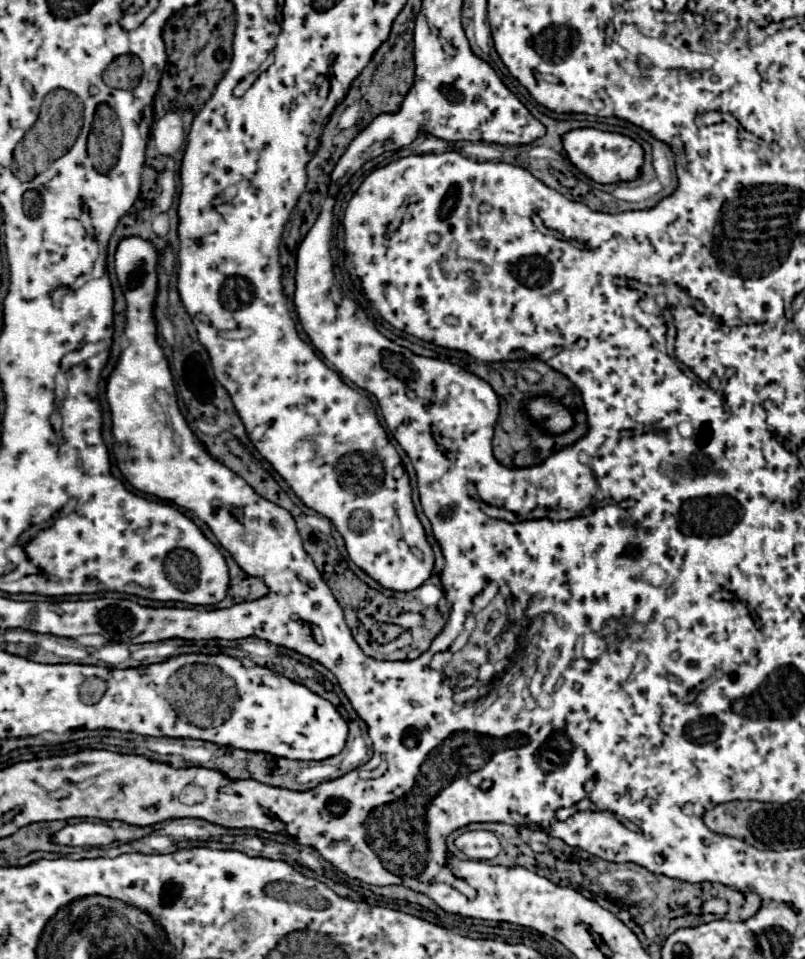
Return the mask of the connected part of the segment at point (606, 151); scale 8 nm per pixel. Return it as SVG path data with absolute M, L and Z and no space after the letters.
M580 128L572 130L564 136L564 150L568 152L570 162L588 178L600 184L616 184L616 182L628 182L638 176L638 170L644 160L642 146L634 142L628 136L612 134L612 132L600 132L594 128Z

